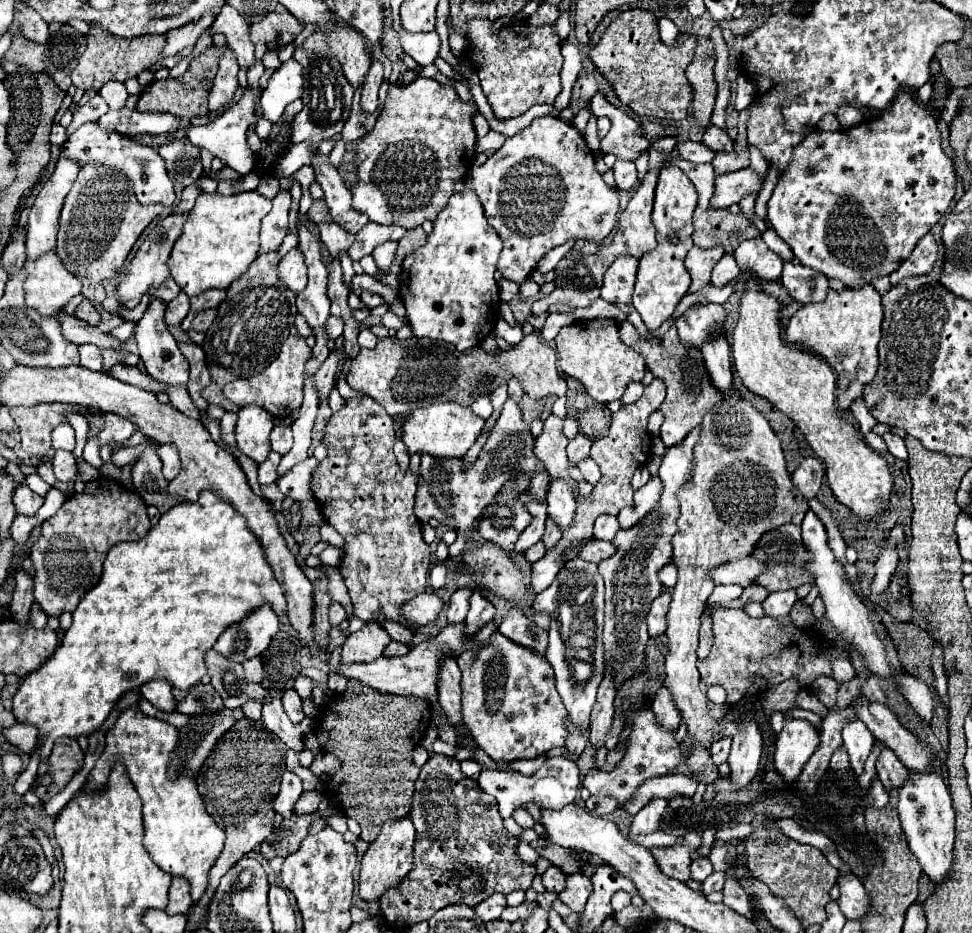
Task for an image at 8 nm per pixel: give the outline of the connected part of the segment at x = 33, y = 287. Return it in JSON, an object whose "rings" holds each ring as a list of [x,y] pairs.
{"rings":[[[55,252],[43,254],[37,262],[27,260],[25,266],[29,272],[25,280],[25,304],[37,310],[41,316],[47,316],[47,318],[57,316],[73,296],[81,294],[81,280],[73,276],[69,270],[65,270],[65,266],[61,266],[61,260],[57,258]]]}

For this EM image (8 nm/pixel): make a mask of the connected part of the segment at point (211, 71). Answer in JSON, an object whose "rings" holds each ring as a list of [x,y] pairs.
{"rings":[[[209,46],[203,54],[199,54],[189,70],[179,76],[179,78],[167,78],[167,80],[155,80],[151,82],[139,96],[139,102],[137,102],[137,110],[139,112],[163,112],[163,114],[173,114],[181,120],[181,128],[171,132],[171,134],[137,134],[135,140],[141,142],[141,144],[147,144],[151,148],[159,148],[161,144],[165,144],[169,138],[183,138],[185,136],[185,128],[191,126],[191,120],[195,116],[207,116],[209,110],[207,110],[207,94],[209,94],[209,84],[213,82],[213,76],[217,74],[219,70],[219,58],[221,54],[225,54],[229,46]]]}

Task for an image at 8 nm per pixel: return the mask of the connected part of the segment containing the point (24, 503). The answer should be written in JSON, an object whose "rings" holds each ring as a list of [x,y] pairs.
{"rings":[[[21,486],[21,490],[13,492],[13,504],[15,504],[17,514],[33,516],[37,512],[37,508],[43,504],[43,496],[35,494],[29,486]]]}

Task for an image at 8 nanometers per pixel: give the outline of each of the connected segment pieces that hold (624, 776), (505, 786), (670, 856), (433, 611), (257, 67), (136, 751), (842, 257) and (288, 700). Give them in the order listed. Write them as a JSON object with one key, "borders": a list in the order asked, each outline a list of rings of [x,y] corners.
{"borders":[[[[629,710],[627,712],[627,718],[625,722],[631,722],[633,728],[631,728],[631,740],[629,740],[629,746],[627,746],[627,752],[619,764],[619,768],[615,768],[613,772],[603,772],[603,770],[591,770],[585,778],[583,778],[583,786],[595,794],[595,792],[607,792],[611,794],[619,804],[621,802],[627,802],[633,792],[637,790],[637,786],[641,786],[641,782],[645,782],[647,778],[655,778],[655,776],[665,776],[669,772],[673,772],[679,762],[685,758],[685,754],[681,752],[679,744],[675,742],[675,734],[673,732],[667,732],[665,728],[661,728],[651,710],[645,710],[645,712],[635,712],[635,710]]],[[[555,756],[555,758],[547,758],[543,762],[543,766],[537,772],[533,772],[531,776],[525,776],[521,772],[481,768],[477,782],[479,782],[481,790],[495,796],[501,818],[509,818],[517,806],[523,806],[529,800],[535,802],[539,808],[551,808],[551,810],[561,810],[561,806],[571,804],[579,792],[579,768],[577,768],[575,760]]],[[[687,832],[687,838],[683,844],[673,848],[657,848],[653,850],[653,858],[657,860],[663,874],[681,882],[689,882],[691,880],[689,854],[695,852],[699,846],[701,846],[701,832]]],[[[423,592],[401,606],[401,616],[411,626],[427,626],[439,616],[441,608],[443,608],[443,600],[435,592]]],[[[257,61],[247,72],[247,82],[251,88],[260,88],[259,79],[263,75],[265,68],[261,61]]],[[[127,708],[121,712],[113,728],[107,732],[105,750],[95,762],[93,770],[87,774],[83,786],[85,792],[95,794],[105,788],[105,768],[107,772],[119,762],[125,766],[135,790],[143,800],[143,822],[145,822],[145,848],[153,862],[169,874],[185,876],[191,882],[193,902],[199,902],[207,888],[209,870],[223,850],[225,834],[209,818],[203,798],[197,792],[195,780],[189,774],[169,776],[171,754],[179,742],[179,730],[165,720],[143,714],[139,708]]],[[[901,94],[901,98],[875,120],[849,130],[813,130],[807,134],[805,142],[793,148],[793,162],[781,174],[773,190],[767,204],[767,220],[791,246],[803,266],[857,290],[879,276],[889,276],[909,258],[917,242],[949,210],[955,188],[953,162],[941,148],[937,120],[913,98],[913,94]]],[[[285,690],[283,706],[285,706],[285,712],[287,712],[287,716],[289,716],[289,720],[293,724],[299,724],[305,718],[303,702],[301,702],[301,698],[299,698],[299,694],[295,690]]]]}

